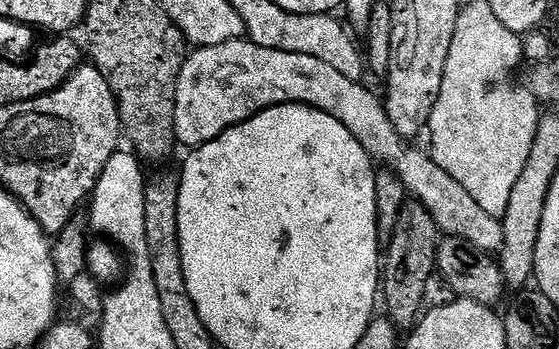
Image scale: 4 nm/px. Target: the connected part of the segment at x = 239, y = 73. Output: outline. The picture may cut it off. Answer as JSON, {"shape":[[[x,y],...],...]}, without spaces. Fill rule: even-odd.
{"shape":[[[248,37],[227,41],[223,45],[199,47],[186,58],[179,73],[174,111],[176,142],[181,147],[185,146],[185,149],[202,147],[207,141],[217,139],[227,129],[247,121],[260,111],[266,111],[268,107],[278,107],[284,103],[305,103],[308,107],[314,107],[335,117],[335,121],[346,127],[347,133],[351,133],[351,137],[355,137],[355,141],[363,145],[365,152],[374,161],[397,175],[406,192],[414,200],[421,202],[427,212],[431,213],[441,233],[467,241],[480,251],[500,252],[503,245],[502,220],[491,217],[491,213],[485,212],[471,197],[471,193],[467,193],[467,189],[463,189],[463,185],[459,185],[459,181],[451,177],[451,173],[439,169],[439,165],[428,150],[416,151],[413,145],[410,145],[391,125],[391,117],[387,117],[384,98],[378,92],[376,95],[371,88],[364,87],[365,85],[364,82],[351,77],[343,77],[343,73],[319,61],[319,57],[311,57],[307,53],[283,53],[279,49],[263,49],[263,45],[255,45]]]}

